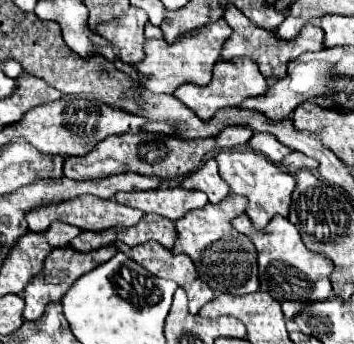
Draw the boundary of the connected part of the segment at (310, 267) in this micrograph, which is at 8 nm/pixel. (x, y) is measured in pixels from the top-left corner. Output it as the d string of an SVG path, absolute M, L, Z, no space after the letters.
M238 215L232 225L250 237L258 251L258 269L260 269L260 291L270 293L278 303L282 303L282 311L286 319L294 319L306 305L304 301L318 301L318 299L330 299L334 297L330 275L334 271L334 265L324 255L314 255L308 251L308 247L302 243L302 237L298 235L298 229L286 219L276 215L266 229L254 229L246 215Z

